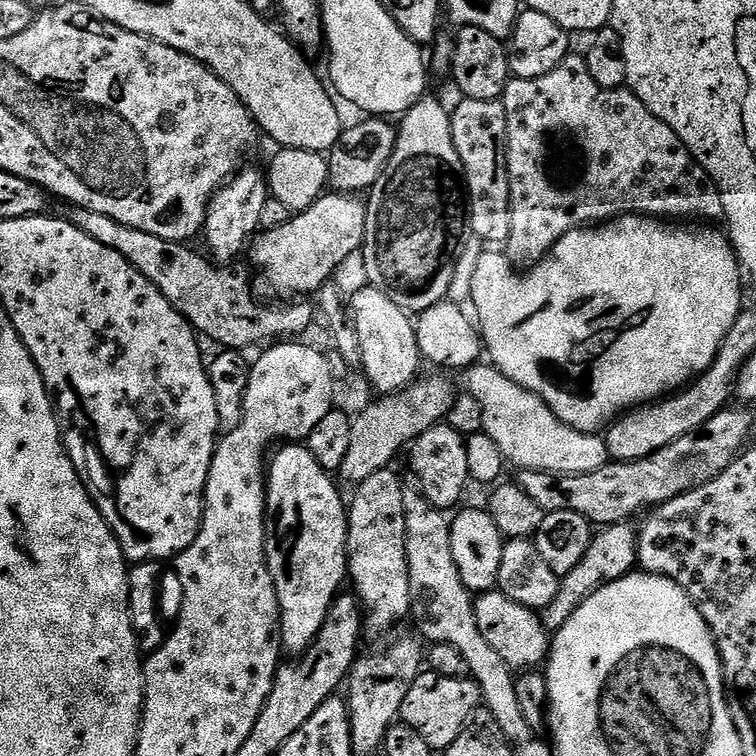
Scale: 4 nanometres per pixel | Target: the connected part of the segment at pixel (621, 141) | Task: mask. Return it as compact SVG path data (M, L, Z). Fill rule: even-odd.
M570 54L550 74L542 74L542 78L530 78L529 80L509 79L504 88L502 97L508 119L507 163L509 174L509 190L511 198L510 234L506 243L506 255L517 269L527 270L532 268L547 256L549 250L565 236L567 232L573 232L575 228L595 225L597 222L607 222L618 216L639 214L641 216L655 216L657 218L675 218L680 222L717 222L724 219L724 207L722 206L722 194L718 194L718 186L702 170L702 166L690 154L690 150L658 118L653 112L639 100L627 87L606 90L590 78L587 59L583 55Z

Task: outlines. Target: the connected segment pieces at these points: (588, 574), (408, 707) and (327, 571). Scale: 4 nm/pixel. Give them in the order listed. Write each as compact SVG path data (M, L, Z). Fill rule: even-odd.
M625 522L601 527L593 535L586 554L582 554L582 562L578 562L578 566L574 566L574 570L559 577L558 583L555 585L556 593L550 606L542 609L544 629L547 632L554 634L558 630L562 630L562 626L566 626L566 622L570 622L574 610L578 610L578 606L582 606L582 602L586 602L586 598L590 598L590 594L594 594L599 588L618 578L628 575L637 567L636 537L638 532L635 527L631 528L632 526L631 523Z
M424 670L414 682L414 686L410 686L406 702L402 702L400 720L410 730L422 733L433 750L443 750L449 748L454 738L464 732L477 715L476 707L480 708L481 704L480 687L472 678L446 678L431 670Z
M288 442L271 453L266 464L268 517L266 518L266 558L276 597L280 603L280 642L285 653L305 652L318 638L327 622L332 604L341 595L348 574L348 508L336 489L337 481L300 442Z

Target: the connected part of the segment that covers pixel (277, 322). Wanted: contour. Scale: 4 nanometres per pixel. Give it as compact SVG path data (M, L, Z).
M75 206L69 207L67 209L69 212L66 212L66 219L69 220L74 226L78 226L78 230L82 230L86 234L90 234L90 238L94 238L94 242L102 242L102 246L106 246L110 250L114 250L118 254L122 254L122 258L126 258L132 263L134 267L140 271L140 273L147 278L150 282L154 282L154 286L158 286L158 290L165 298L171 302L174 306L174 310L178 310L186 319L188 319L189 324L192 325L193 329L201 337L209 336L214 343L220 344L221 349L224 350L249 350L255 344L260 344L259 346L267 345L269 342L280 342L285 338L300 338L304 331L312 324L312 308L308 305L309 301L304 298L292 298L287 302L280 302L284 304L263 304L262 301L256 300L256 296L252 293L252 280L248 277L248 272L244 268L236 268L240 266L217 266L207 255L198 253L192 249L192 246L189 246L187 243L179 244L173 240L167 240L166 238L158 238L154 234L146 234L142 230L134 230L130 226L122 226L122 222L114 222L114 218L106 218L106 214L94 214L94 210L86 210L85 208L77 208Z

